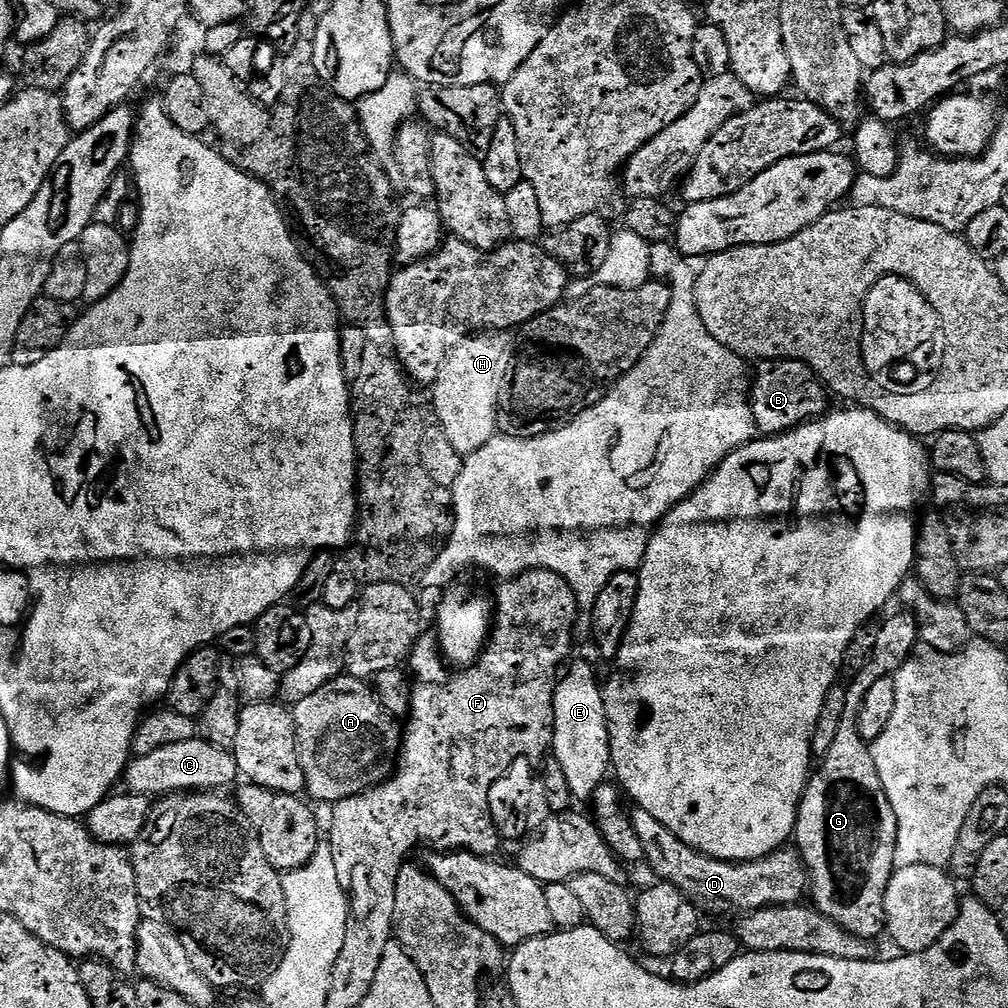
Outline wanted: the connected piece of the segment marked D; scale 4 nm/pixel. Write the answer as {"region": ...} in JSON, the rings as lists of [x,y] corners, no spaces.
{"region":[[[645,812],[639,813],[634,829],[644,844],[643,863],[648,863],[649,870],[660,879],[657,881],[684,893],[684,899],[699,911],[701,908],[716,916],[724,916],[727,912],[743,914],[763,908],[780,908],[783,904],[800,904],[803,896],[805,899],[809,887],[808,873],[804,870],[800,853],[795,850],[771,852],[769,856],[743,862],[714,860],[683,844],[662,826],[662,822],[650,818]]]}

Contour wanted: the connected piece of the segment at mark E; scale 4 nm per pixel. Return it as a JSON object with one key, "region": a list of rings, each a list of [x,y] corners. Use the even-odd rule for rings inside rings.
{"region":[[[576,664],[557,679],[554,694],[554,730],[552,731],[551,755],[566,774],[566,786],[570,786],[577,801],[591,801],[593,792],[605,783],[612,762],[608,749],[608,720],[604,717],[604,694],[596,685],[592,668],[588,664]]]}

